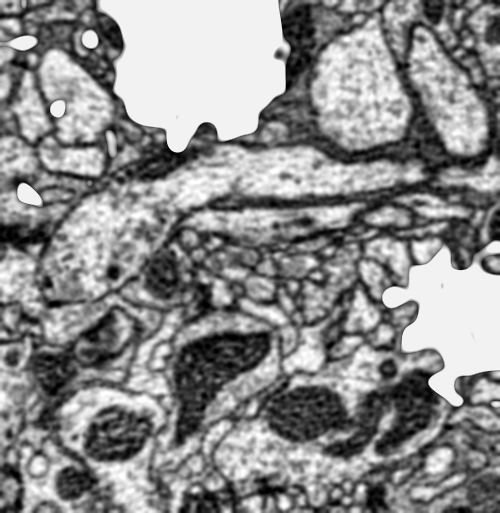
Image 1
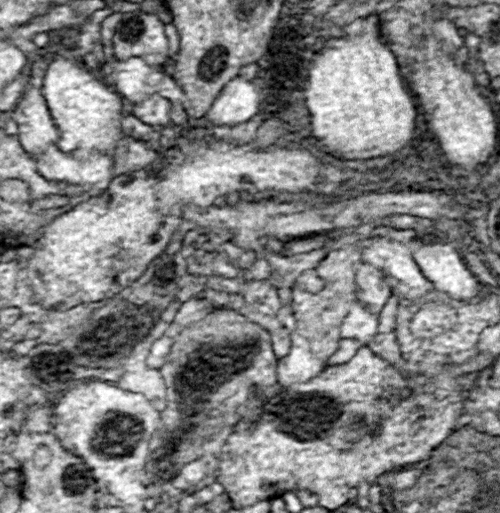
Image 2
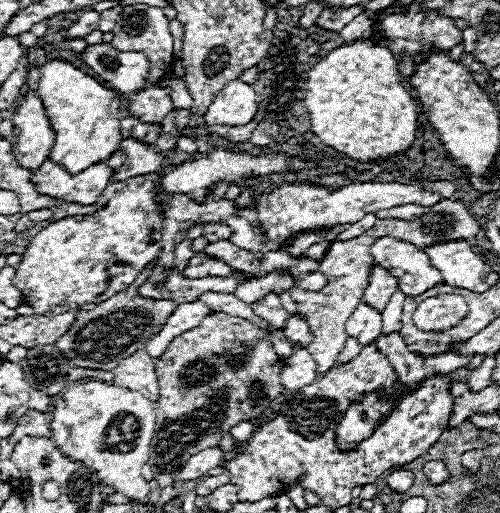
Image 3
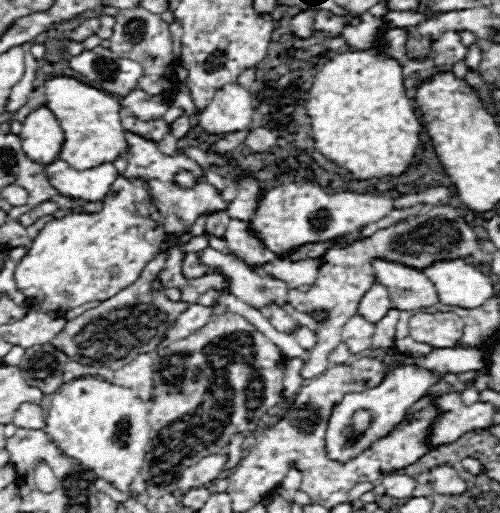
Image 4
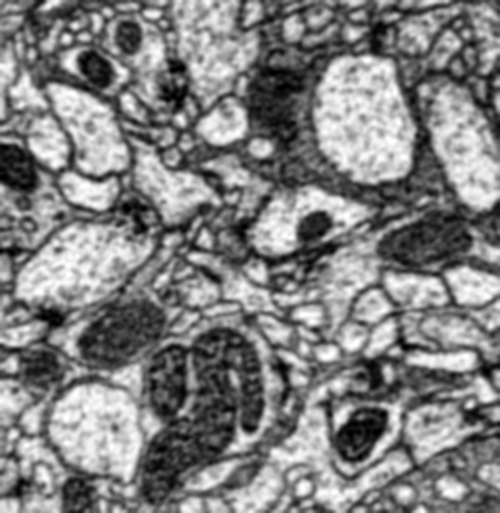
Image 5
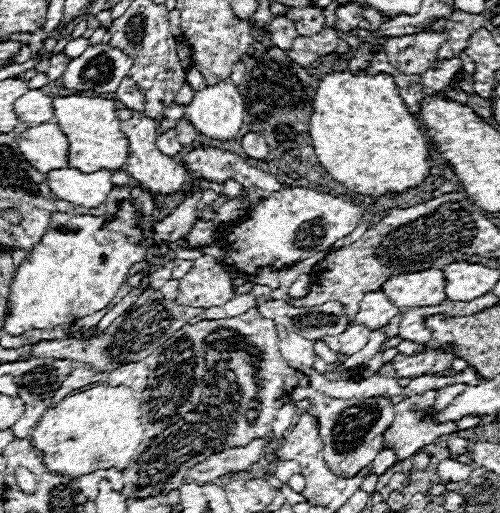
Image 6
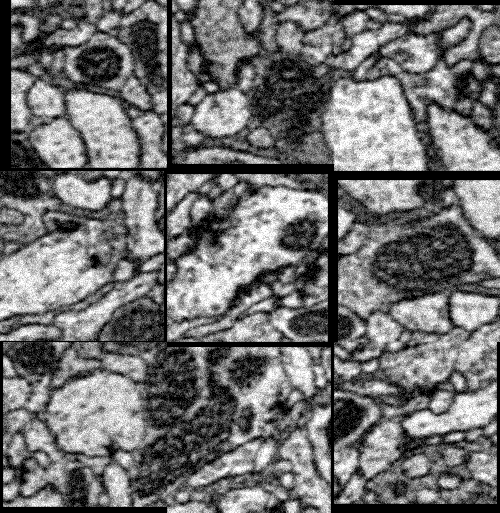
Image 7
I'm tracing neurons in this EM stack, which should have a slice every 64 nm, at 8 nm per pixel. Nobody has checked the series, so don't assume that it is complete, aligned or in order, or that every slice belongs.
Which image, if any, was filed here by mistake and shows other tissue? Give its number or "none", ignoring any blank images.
none

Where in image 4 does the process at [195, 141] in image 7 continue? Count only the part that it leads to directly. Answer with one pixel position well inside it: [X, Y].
[181, 128]

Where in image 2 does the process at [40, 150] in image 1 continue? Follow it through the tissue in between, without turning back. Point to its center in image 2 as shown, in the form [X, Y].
[95, 173]

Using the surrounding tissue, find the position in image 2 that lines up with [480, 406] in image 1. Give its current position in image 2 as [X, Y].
[486, 408]

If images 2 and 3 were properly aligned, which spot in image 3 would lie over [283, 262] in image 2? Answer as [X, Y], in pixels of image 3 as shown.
[284, 259]

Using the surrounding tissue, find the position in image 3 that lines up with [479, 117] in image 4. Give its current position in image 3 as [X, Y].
[479, 106]

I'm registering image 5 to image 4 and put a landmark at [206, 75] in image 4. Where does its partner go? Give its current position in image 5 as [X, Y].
[202, 82]

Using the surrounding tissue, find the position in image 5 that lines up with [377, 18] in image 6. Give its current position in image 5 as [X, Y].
[383, 3]

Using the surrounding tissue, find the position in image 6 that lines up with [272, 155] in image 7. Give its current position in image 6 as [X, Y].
[266, 168]

